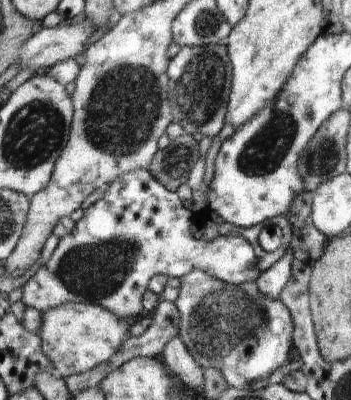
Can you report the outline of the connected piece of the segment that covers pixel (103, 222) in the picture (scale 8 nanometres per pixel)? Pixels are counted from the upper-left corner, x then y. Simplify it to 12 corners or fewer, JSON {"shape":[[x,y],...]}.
{"shape":[[149,169],[121,174],[23,286],[41,313],[143,316],[151,278],[262,272],[247,239],[190,236]]}

